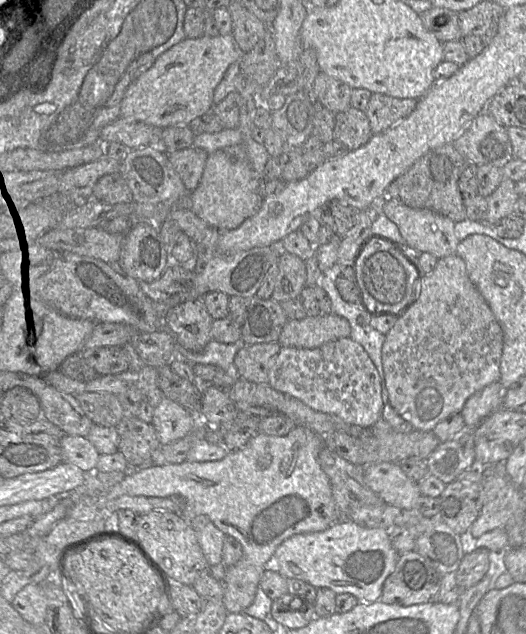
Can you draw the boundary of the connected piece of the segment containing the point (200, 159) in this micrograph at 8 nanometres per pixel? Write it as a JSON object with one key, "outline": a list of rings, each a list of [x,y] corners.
{"outline":[[[194,146],[166,154],[187,192],[191,193],[199,184],[209,154]]]}

